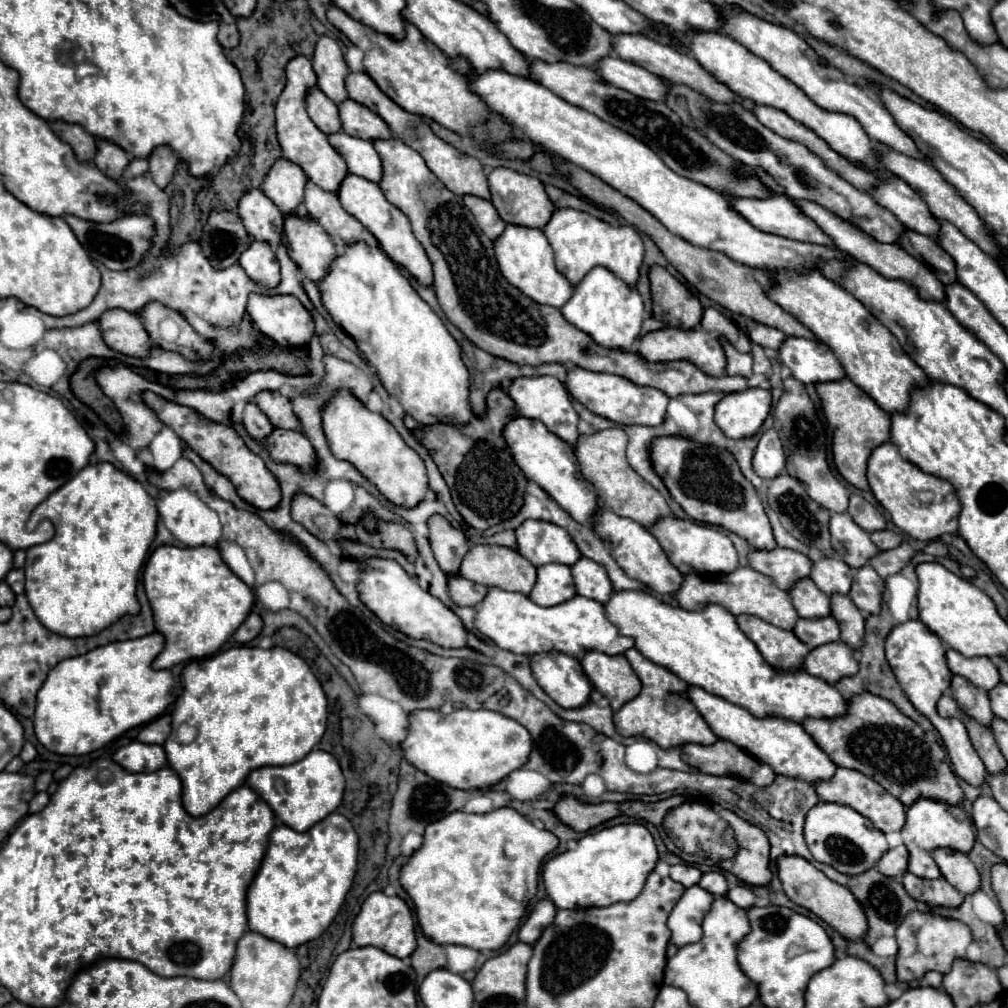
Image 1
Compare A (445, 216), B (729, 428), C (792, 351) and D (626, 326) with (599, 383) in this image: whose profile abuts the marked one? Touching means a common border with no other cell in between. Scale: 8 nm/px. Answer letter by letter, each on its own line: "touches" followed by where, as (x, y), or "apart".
A: touches (622, 377)
B: apart
C: apart
D: apart

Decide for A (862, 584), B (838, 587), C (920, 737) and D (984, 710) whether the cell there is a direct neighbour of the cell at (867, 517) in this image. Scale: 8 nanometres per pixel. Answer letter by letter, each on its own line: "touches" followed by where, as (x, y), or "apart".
A: apart
B: apart
C: apart
D: apart

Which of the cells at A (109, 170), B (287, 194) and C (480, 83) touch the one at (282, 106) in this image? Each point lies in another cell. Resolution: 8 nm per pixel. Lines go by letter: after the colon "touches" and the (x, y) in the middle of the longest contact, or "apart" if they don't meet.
A: apart
B: touches (297, 165)
C: apart

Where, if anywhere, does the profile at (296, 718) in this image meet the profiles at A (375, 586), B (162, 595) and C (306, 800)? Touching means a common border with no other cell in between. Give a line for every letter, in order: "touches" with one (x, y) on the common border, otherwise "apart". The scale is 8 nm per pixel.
A: apart
B: touches (203, 657)
C: touches (277, 765)

